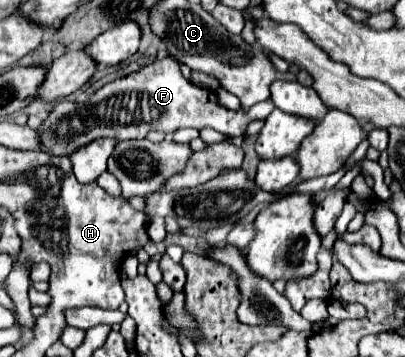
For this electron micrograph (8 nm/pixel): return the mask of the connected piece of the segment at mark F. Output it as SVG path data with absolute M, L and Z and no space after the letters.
M161 59L145 65L137 73L129 73L103 85L83 105L75 101L59 101L37 131L41 149L57 157L69 157L77 149L101 137L115 141L145 139L149 131L175 133L181 127L211 127L219 133L225 133L227 137L239 137L245 133L247 123L255 119L267 119L273 109L275 105L269 99L267 103L257 103L249 111L229 111L219 105L215 91L197 87L195 83L187 81L179 71L177 61Z

